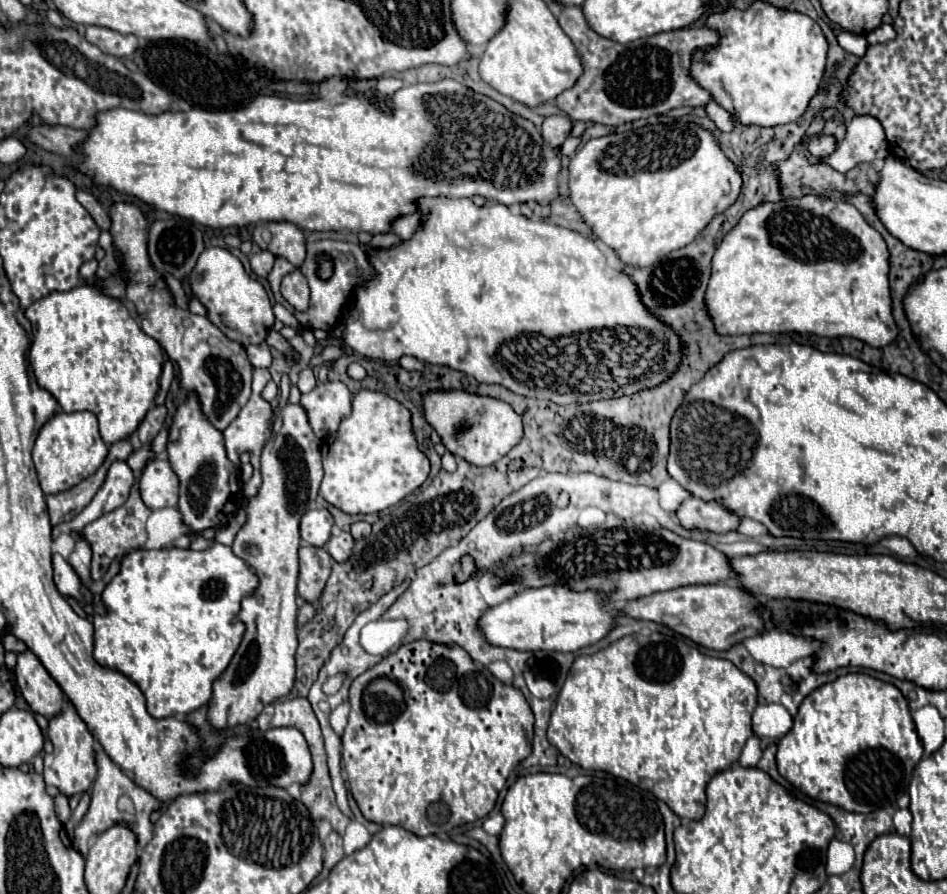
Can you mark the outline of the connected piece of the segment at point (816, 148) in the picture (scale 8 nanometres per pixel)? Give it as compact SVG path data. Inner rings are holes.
M819 135L819 137L813 137L809 143L809 153L817 159L829 157L835 151L837 151L837 139L833 135Z

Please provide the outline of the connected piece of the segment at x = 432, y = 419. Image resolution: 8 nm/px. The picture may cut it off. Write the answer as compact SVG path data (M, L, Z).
M439 391L425 395L425 417L453 455L459 455L477 467L497 463L523 437L521 417L507 403L465 391Z

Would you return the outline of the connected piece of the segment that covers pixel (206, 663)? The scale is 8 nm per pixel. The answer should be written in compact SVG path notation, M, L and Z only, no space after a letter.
M213 543L205 551L191 551L191 549L177 549L177 547L131 551L129 555L125 555L125 559L121 563L121 571L115 575L115 579L103 591L103 603L107 607L107 613L93 617L93 625L95 625L95 651L93 651L93 657L95 657L95 661L99 665L115 669L115 671L123 673L125 677L129 677L143 691L143 695L147 699L147 711L155 719L165 719L165 717L173 717L173 715L189 715L191 711L195 711L195 709L199 709L199 707L203 707L203 705L207 705L211 701L211 685L213 685L213 681L217 677L221 677L221 673L231 663L231 659L233 659L233 655L235 655L235 651L237 651L237 647L241 643L241 637L245 633L245 625L237 619L239 603L241 603L243 597L253 593L255 587L257 587L257 575L247 567L247 563L243 559L239 559L231 551L231 547L221 545L221 543Z

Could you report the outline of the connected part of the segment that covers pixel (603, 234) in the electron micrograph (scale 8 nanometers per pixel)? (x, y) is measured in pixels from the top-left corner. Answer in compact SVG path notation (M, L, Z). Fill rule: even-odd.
M687 121L645 125L633 131L591 139L571 157L569 163L573 205L581 211L593 233L611 247L623 263L633 267L653 265L663 255L689 245L717 213L723 213L733 201L737 201L741 185L741 173L737 173L731 159L721 153L713 133Z

